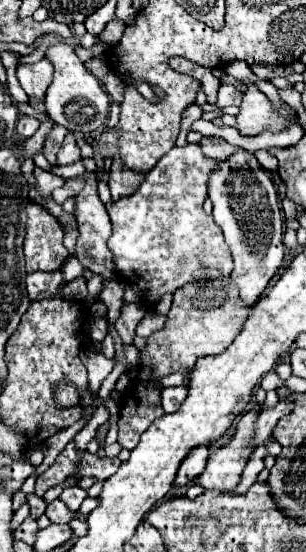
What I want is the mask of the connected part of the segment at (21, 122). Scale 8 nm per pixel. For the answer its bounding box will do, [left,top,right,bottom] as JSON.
[17,116,39,140]

